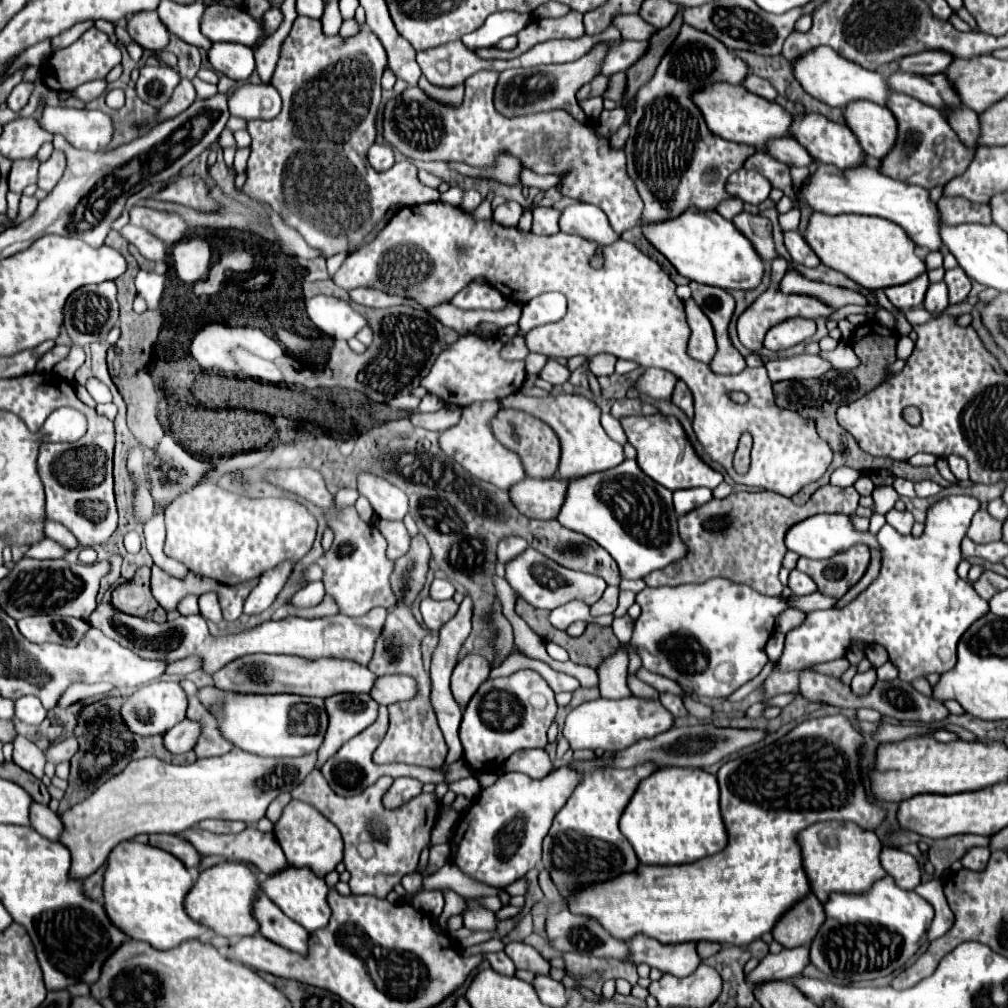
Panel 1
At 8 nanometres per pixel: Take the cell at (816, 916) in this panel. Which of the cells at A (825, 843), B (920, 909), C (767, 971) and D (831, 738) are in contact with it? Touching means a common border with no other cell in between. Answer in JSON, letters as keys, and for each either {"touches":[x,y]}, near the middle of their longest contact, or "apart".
{"A":{"touches":[816,897]},"B":{"touches":[820,925]},"C":{"touches":[797,946]},"D":{"touches":[788,909]}}

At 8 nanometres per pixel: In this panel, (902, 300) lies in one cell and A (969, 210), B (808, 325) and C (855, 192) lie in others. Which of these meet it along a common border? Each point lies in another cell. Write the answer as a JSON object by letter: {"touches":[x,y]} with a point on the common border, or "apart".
{"A":"apart","B":"apart","C":"apart"}

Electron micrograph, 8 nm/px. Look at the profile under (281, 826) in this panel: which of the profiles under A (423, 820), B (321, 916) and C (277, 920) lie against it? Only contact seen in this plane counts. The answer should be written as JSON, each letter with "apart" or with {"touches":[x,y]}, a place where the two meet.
{"A":{"touches":[327,819]},"B":{"touches":[308,868]},"C":"apart"}

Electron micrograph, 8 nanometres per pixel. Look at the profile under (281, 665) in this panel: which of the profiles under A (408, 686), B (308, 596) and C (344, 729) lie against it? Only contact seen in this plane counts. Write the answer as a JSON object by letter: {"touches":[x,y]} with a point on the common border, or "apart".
{"A":{"touches":[372,685]},"B":"apart","C":{"touches":[345,692]}}

